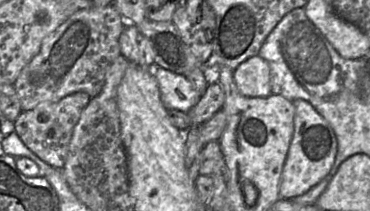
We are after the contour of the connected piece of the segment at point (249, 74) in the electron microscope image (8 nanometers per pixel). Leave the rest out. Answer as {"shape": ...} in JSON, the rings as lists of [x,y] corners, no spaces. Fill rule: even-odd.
{"shape":[[[259,55],[241,63],[233,71],[233,78],[239,92],[245,97],[268,97],[273,94],[270,66]]]}

